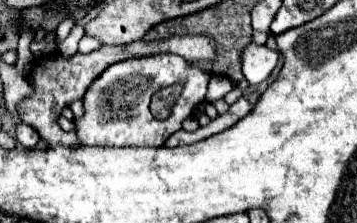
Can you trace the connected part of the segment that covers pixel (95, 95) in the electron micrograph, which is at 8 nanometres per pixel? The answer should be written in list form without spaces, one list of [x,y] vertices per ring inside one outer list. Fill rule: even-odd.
[[[158,53],[150,57],[126,59],[110,65],[98,79],[92,81],[84,95],[84,115],[74,119],[74,131],[82,145],[112,145],[112,147],[162,147],[166,137],[182,129],[182,121],[188,119],[194,107],[204,101],[210,75],[198,67],[190,67],[186,59],[172,53]],[[172,83],[184,83],[184,91],[172,107],[172,115],[166,121],[152,117],[148,105],[156,91]]]

